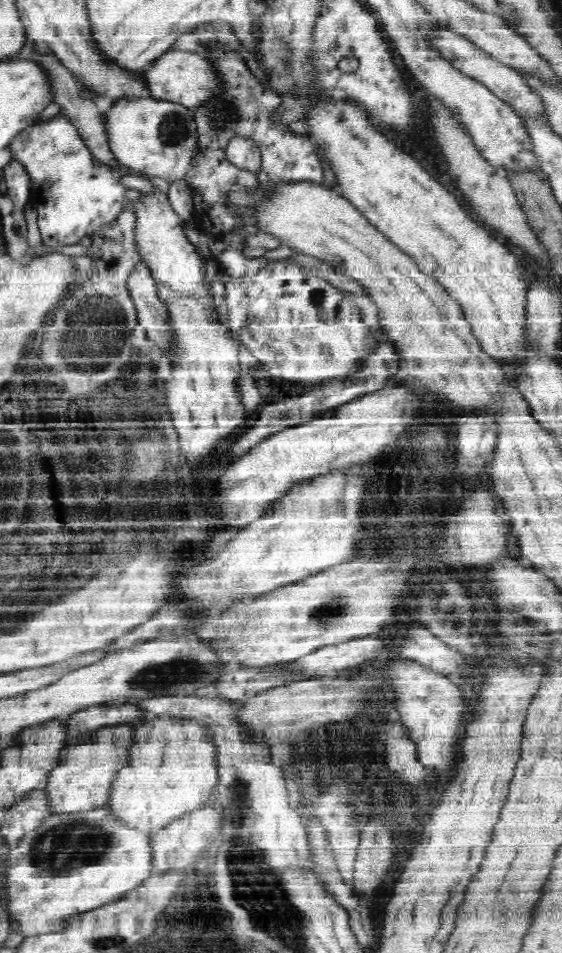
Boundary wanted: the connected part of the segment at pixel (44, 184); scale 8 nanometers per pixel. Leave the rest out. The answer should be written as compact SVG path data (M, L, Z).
M58 114L57 116L52 117L44 122L32 124L22 133L19 133L17 138L12 140L9 148L11 149L11 158L17 158L18 160L21 160L24 163L24 166L26 166L29 170L31 178L31 194L29 195L28 201L31 202L31 204L36 208L36 211L38 211L37 223L44 245L55 247L59 245L64 246L78 243L83 236L90 236L94 230L98 230L98 228L100 228L104 222L115 220L118 217L118 214L122 211L126 188L119 180L121 176L118 174L118 172L109 170L107 165L101 163L97 158L94 158L94 155L89 151L89 148L83 144L80 134L78 133L77 126L74 126L74 123L71 123L64 115Z

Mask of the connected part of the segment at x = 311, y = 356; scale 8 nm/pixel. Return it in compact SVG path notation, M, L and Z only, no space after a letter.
M268 260L258 272L231 276L225 282L225 304L227 307L227 324L234 330L234 336L252 348L252 354L262 364L268 366L272 376L306 380L306 382L324 382L324 378L336 378L350 374L358 368L356 358L362 360L368 354L370 334L364 322L360 320L361 311L352 301L342 297L327 280L312 274L306 274L300 267L284 260Z

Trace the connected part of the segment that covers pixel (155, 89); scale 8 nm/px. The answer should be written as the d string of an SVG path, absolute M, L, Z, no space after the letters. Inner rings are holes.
M174 46L154 58L140 73L138 80L141 80L149 97L184 105L190 110L204 103L217 88L217 77L204 56Z

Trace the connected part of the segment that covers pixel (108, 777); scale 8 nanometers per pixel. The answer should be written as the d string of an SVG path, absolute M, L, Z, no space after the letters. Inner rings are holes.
M111 725L105 728L97 729L97 734L110 734L110 752L112 758L100 760L100 762L90 762L86 760L74 760L74 758L65 757L65 749L59 756L58 764L46 776L46 786L42 788L44 799L46 799L46 809L48 812L58 813L77 813L85 810L97 809L106 802L108 788L114 780L114 774L122 766L128 764L128 748L132 746L130 727L128 725Z

